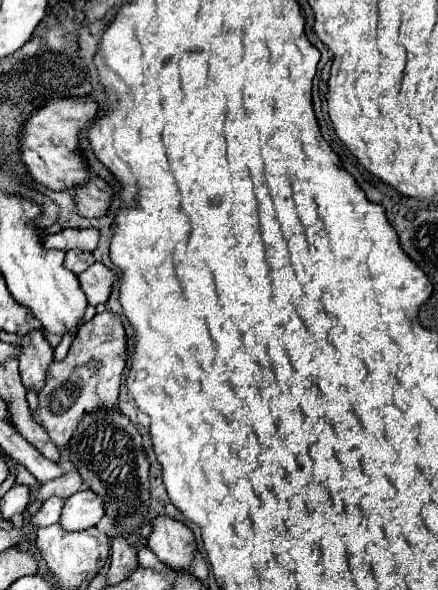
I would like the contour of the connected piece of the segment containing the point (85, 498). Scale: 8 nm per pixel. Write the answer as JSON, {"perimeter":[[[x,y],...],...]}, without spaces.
{"perimeter":[[[85,488],[65,500],[59,524],[69,532],[85,530],[95,526],[103,516],[105,516],[103,496],[95,494],[91,488]]]}

